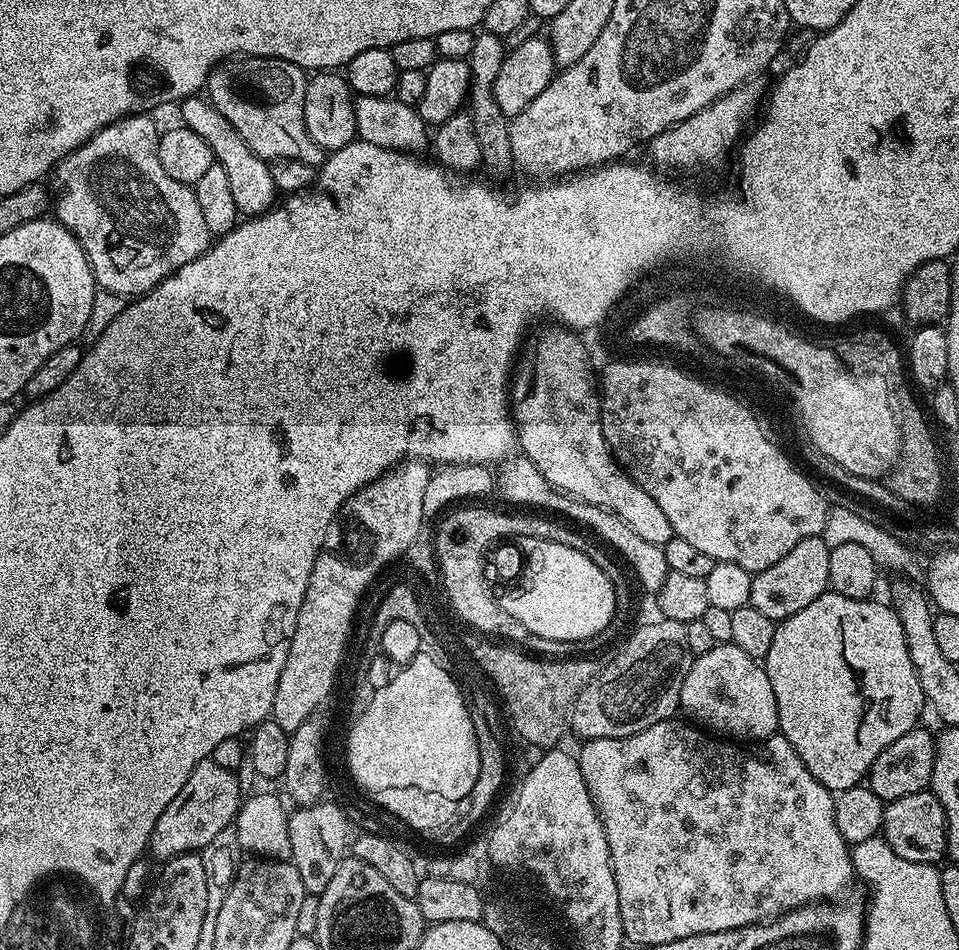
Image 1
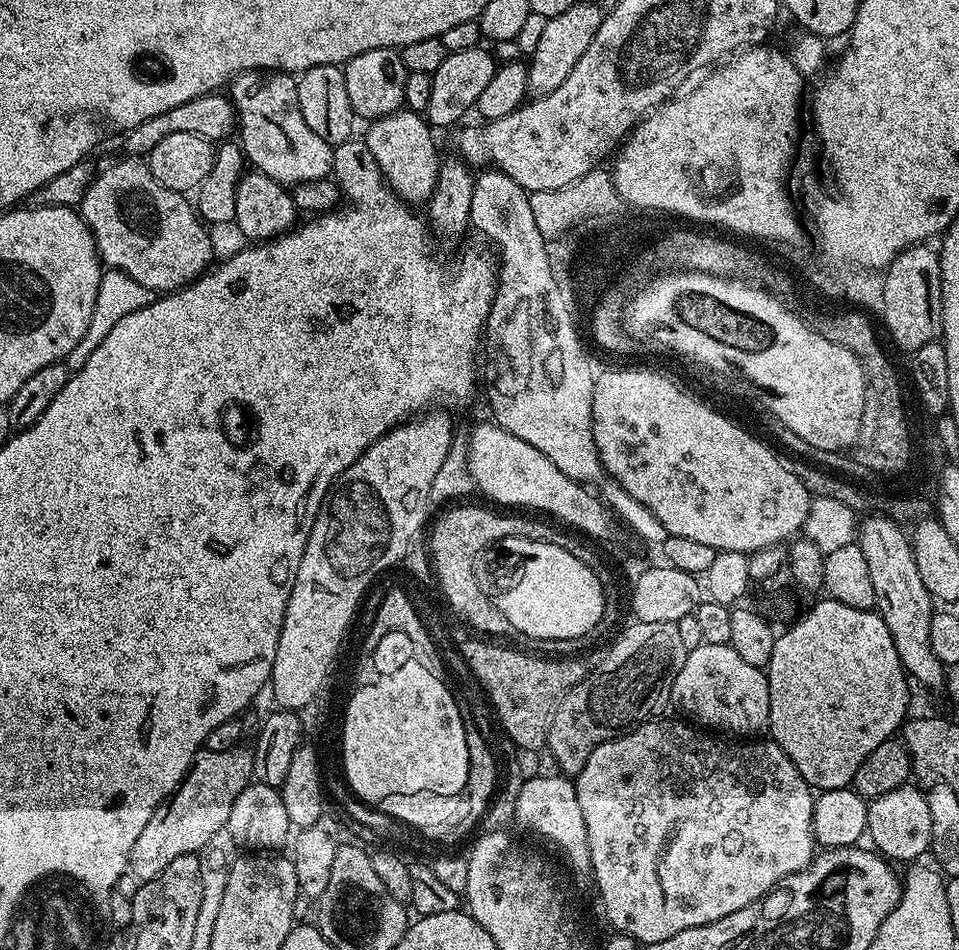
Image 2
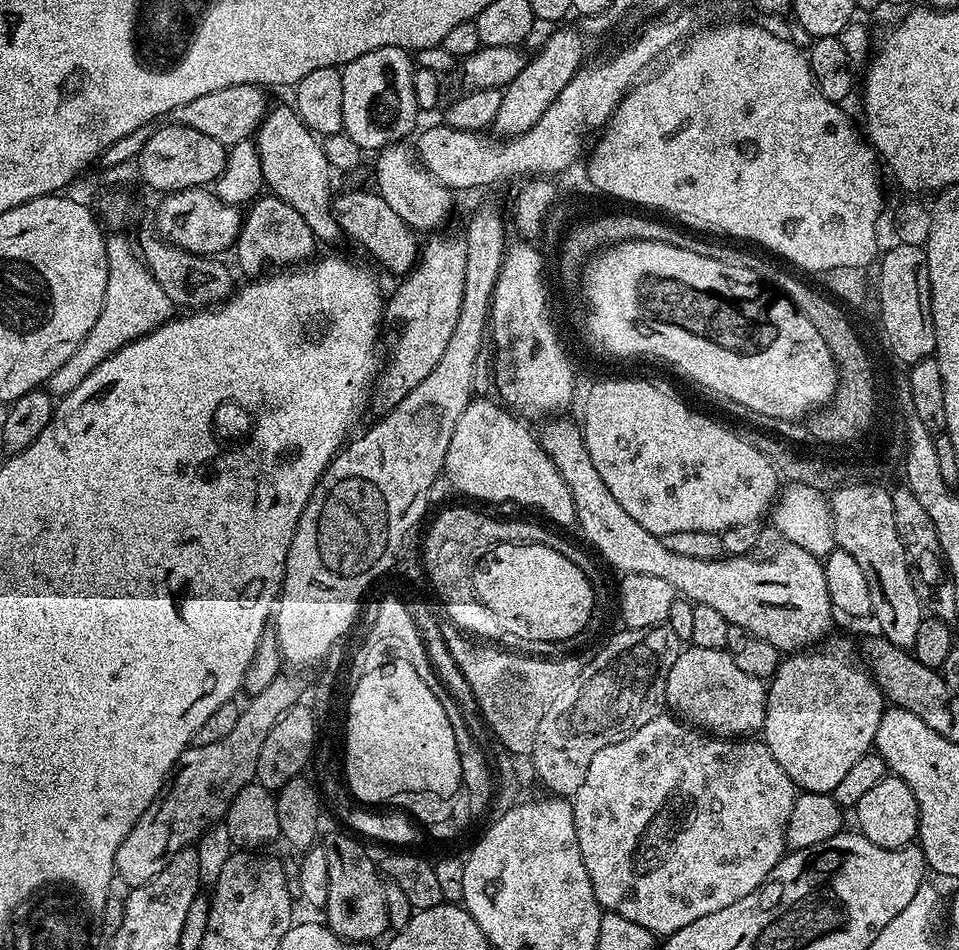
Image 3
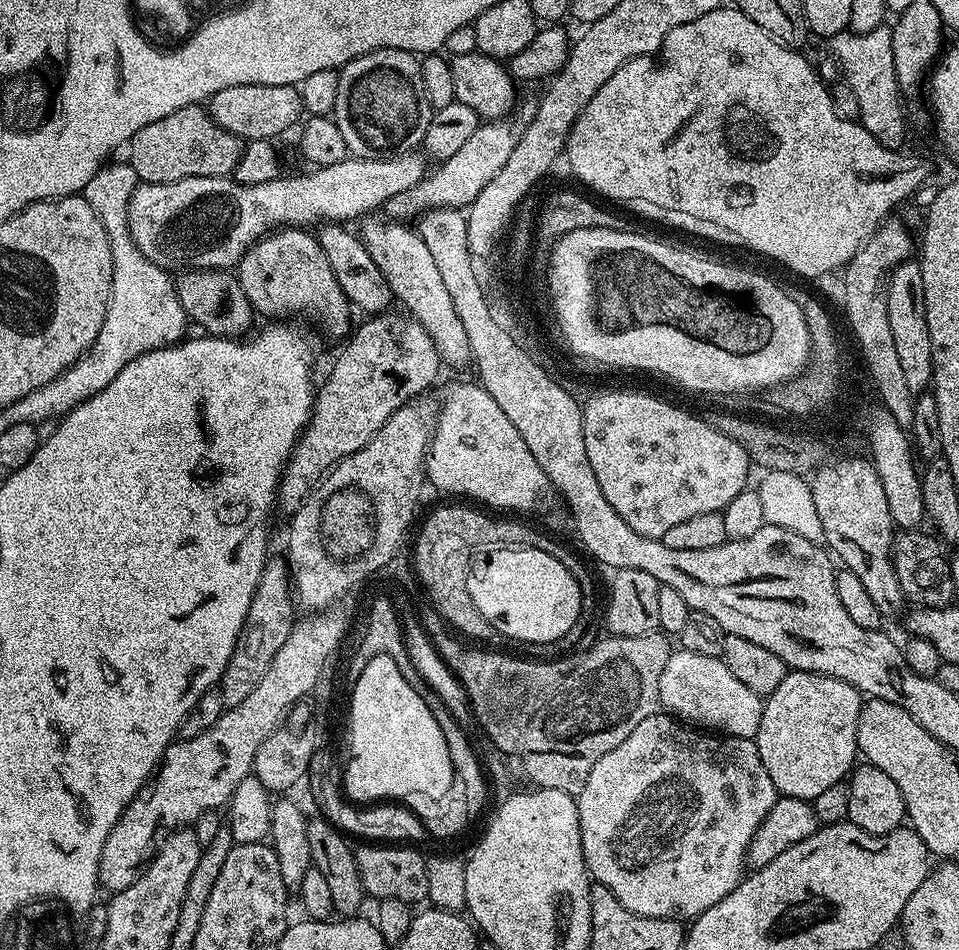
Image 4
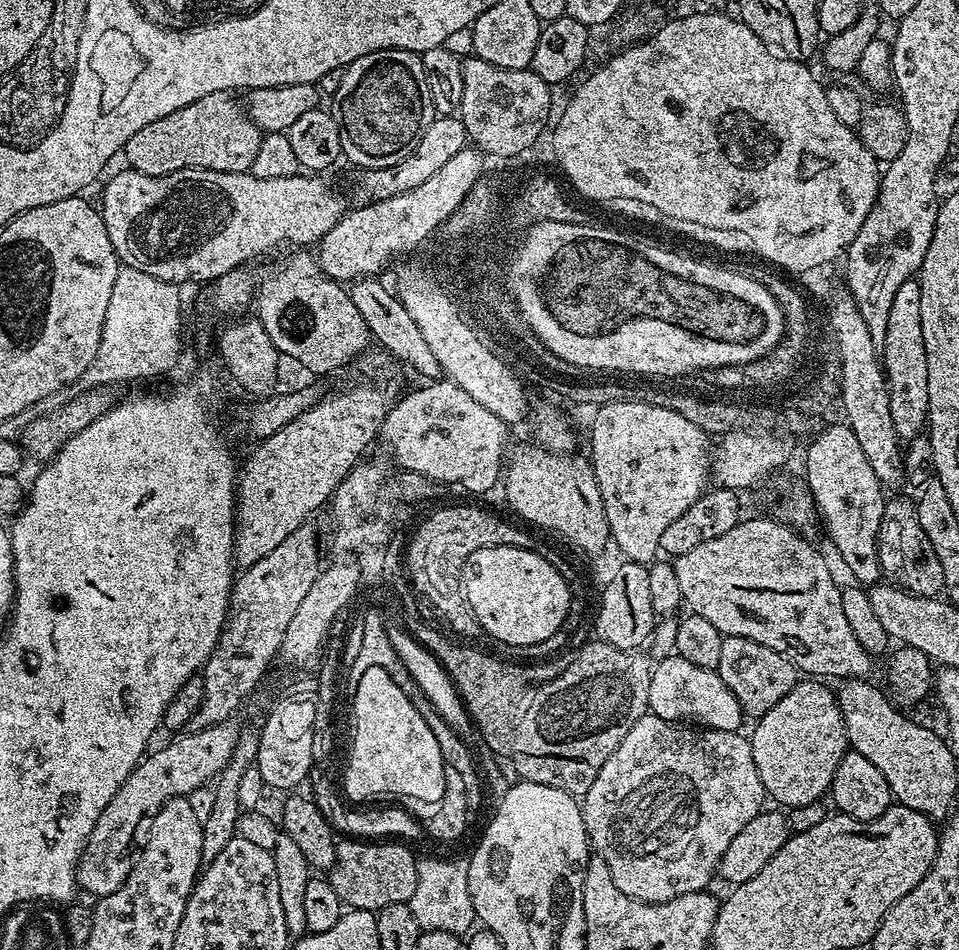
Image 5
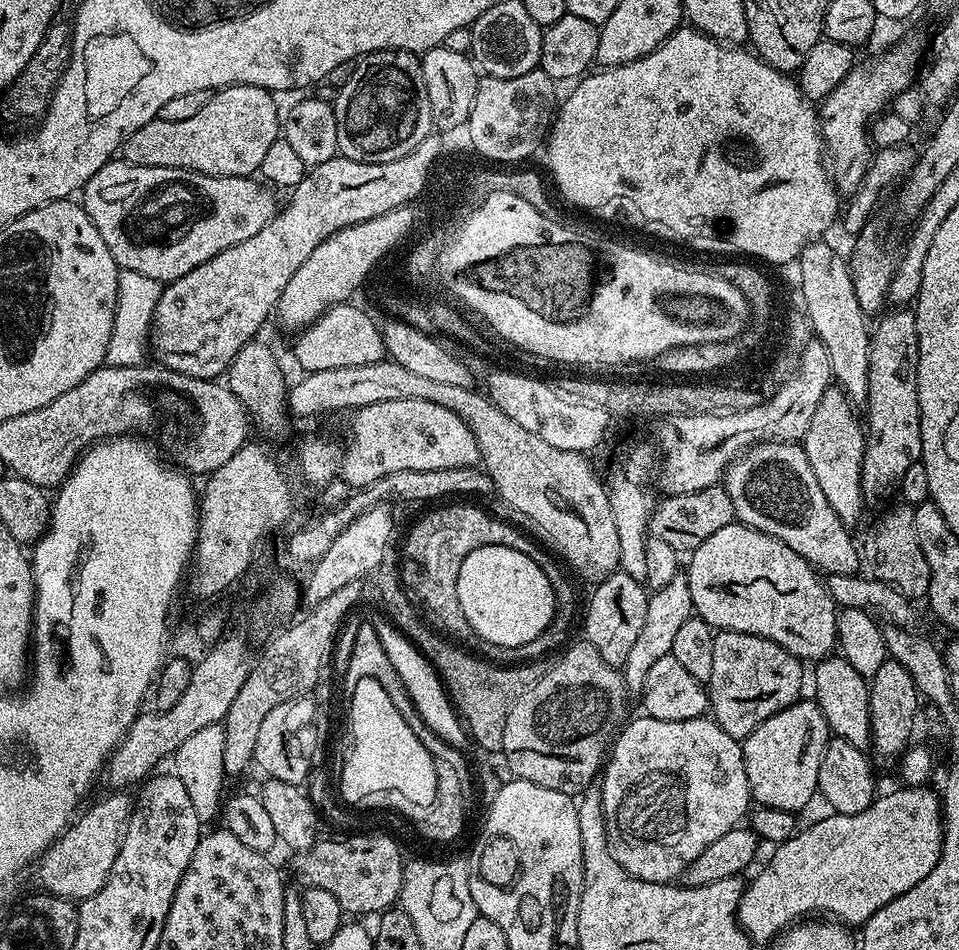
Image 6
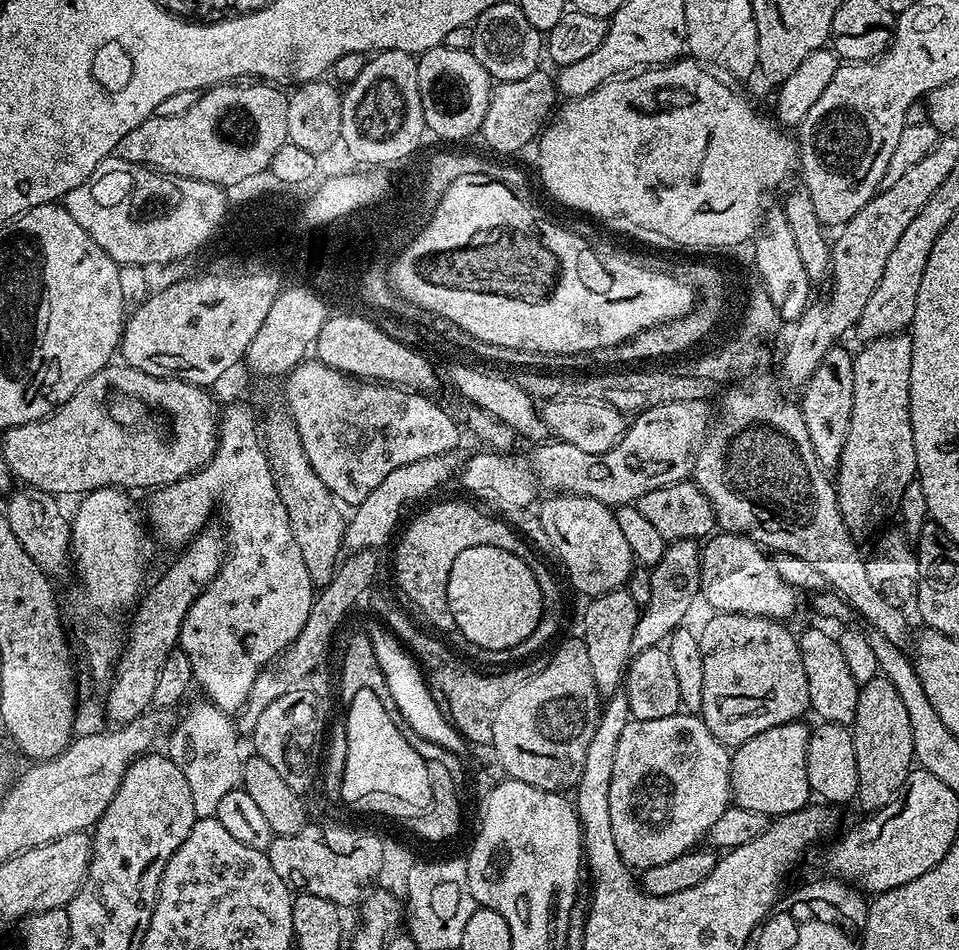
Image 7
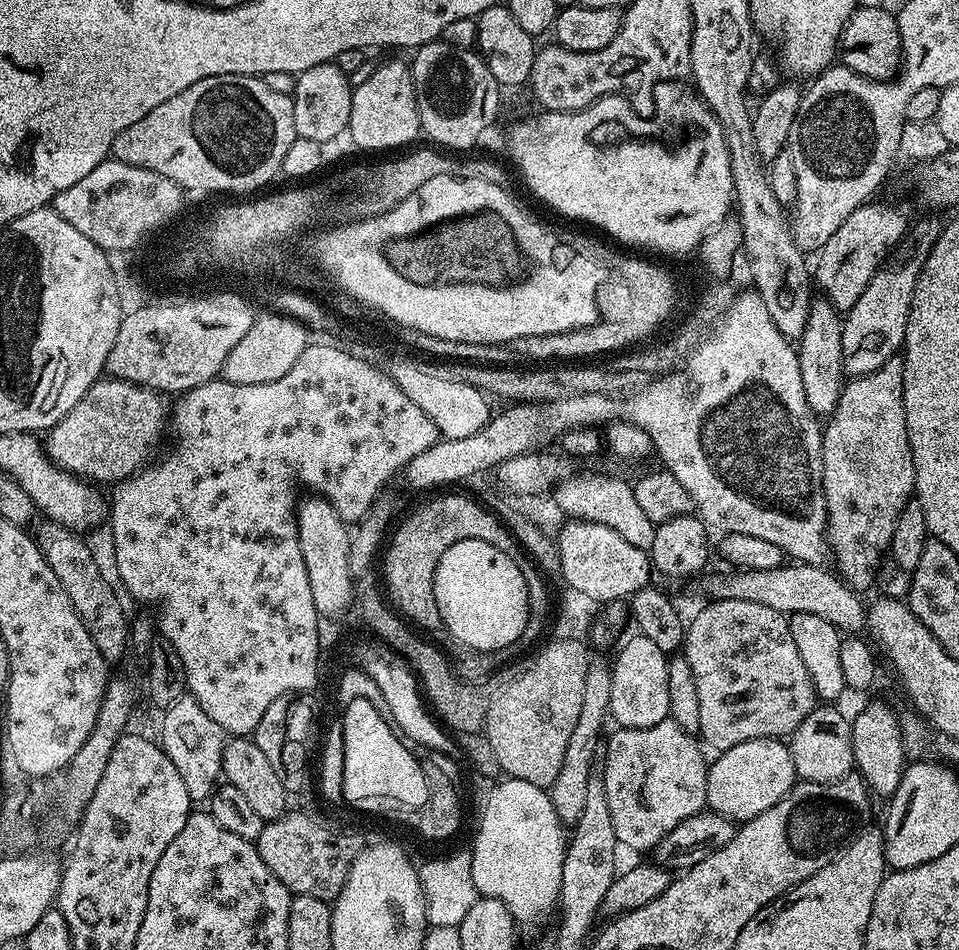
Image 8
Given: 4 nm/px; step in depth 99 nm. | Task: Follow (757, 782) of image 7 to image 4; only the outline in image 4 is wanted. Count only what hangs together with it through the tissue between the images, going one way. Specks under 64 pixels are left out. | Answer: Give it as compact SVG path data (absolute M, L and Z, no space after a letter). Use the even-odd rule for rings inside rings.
M792 670L786 678L782 678L782 682L778 682L778 690L764 700L762 722L754 739L762 766L766 766L766 774L770 774L770 782L774 782L780 796L810 802L818 798L818 794L830 790L830 786L841 783L851 773L858 760L856 743L861 703L862 694L857 688L838 678L819 676L816 672Z

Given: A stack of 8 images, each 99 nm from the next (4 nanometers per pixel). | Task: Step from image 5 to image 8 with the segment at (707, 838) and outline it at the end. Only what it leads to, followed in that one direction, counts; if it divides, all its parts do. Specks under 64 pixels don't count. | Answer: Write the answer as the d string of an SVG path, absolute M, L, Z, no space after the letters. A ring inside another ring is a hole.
M671 718L654 726L617 727L615 731L609 740L607 737L606 751L602 756L606 802L610 806L610 818L614 818L614 834L623 847L625 844L636 852L647 853L655 848L658 842L662 842L662 838L666 838L666 834L670 834L670 830L674 830L674 826L678 826L686 817L705 811L708 803L709 761L704 760L705 749L701 741L693 733L678 726L678 722Z

